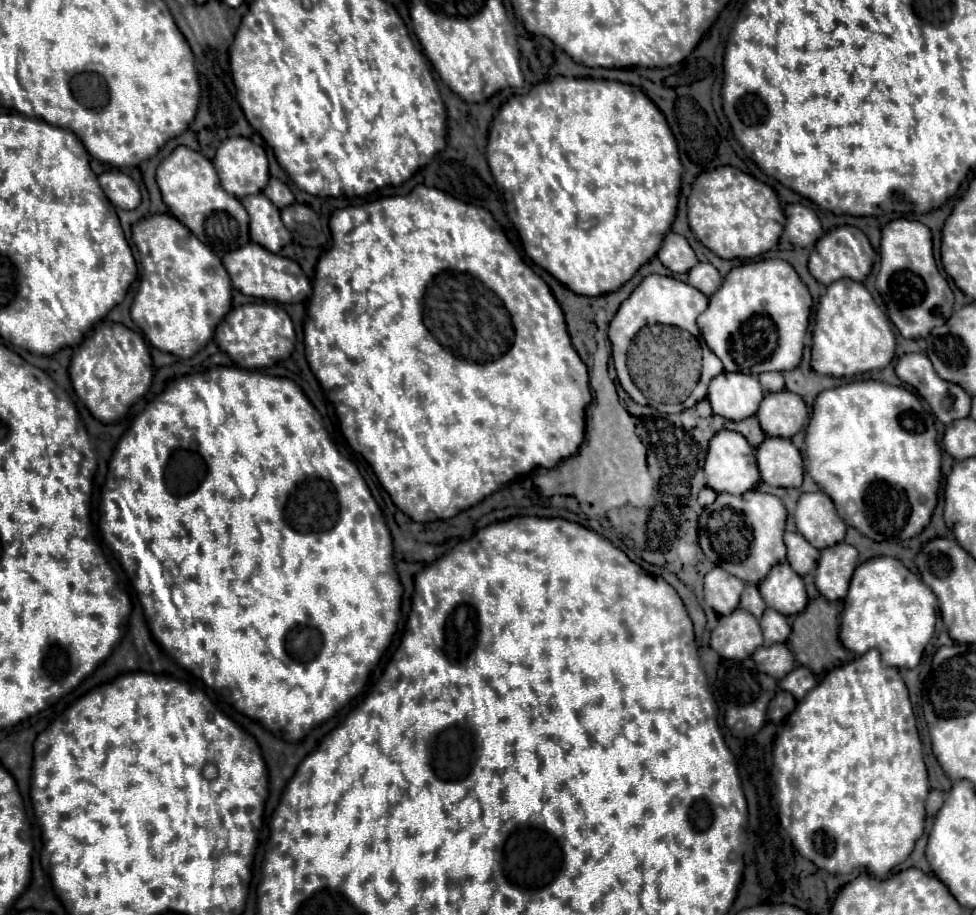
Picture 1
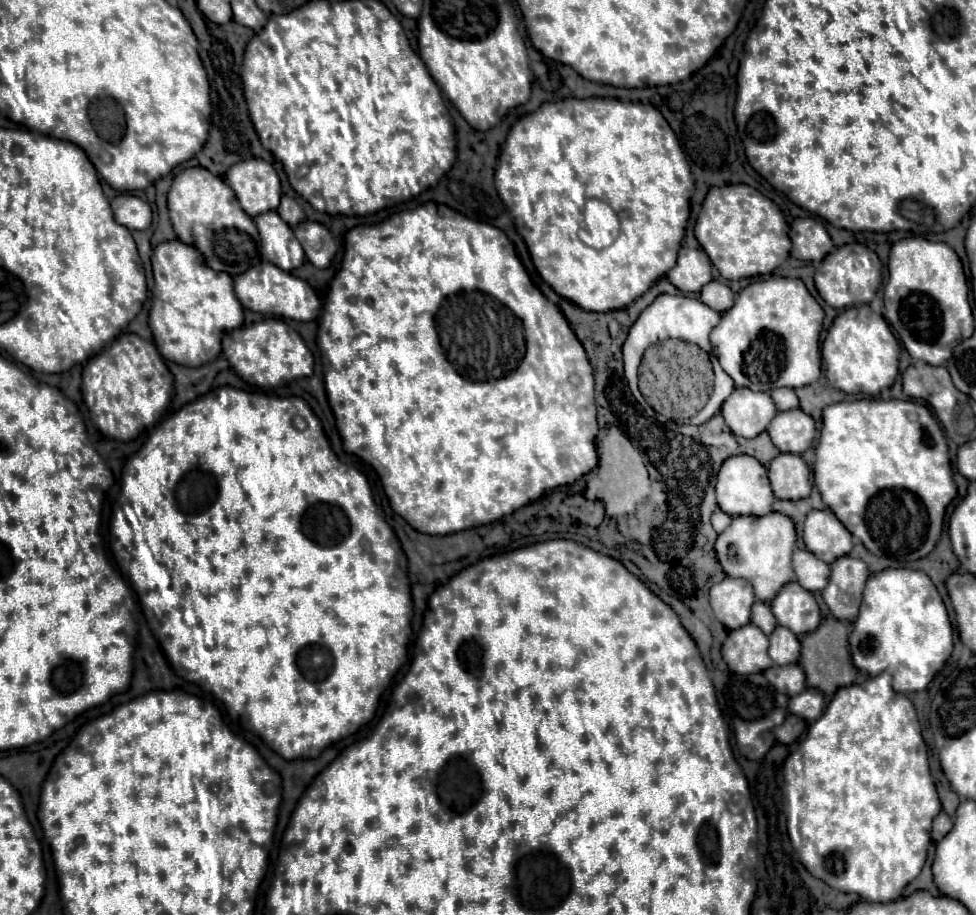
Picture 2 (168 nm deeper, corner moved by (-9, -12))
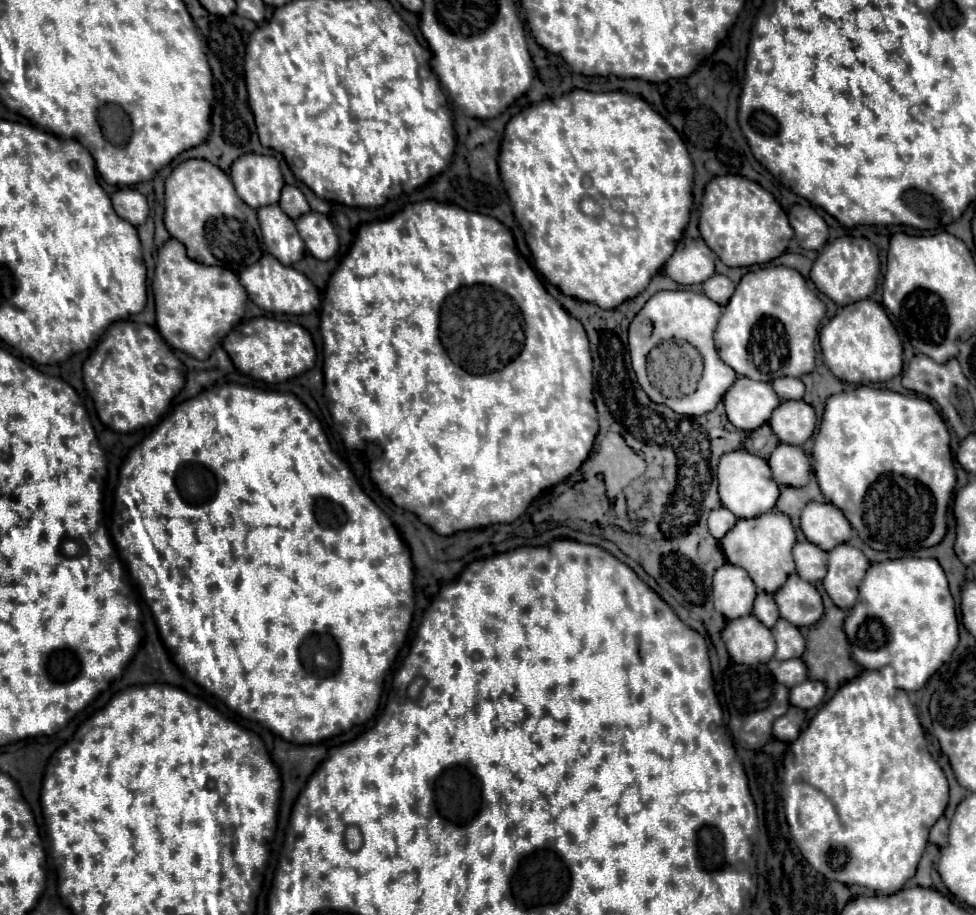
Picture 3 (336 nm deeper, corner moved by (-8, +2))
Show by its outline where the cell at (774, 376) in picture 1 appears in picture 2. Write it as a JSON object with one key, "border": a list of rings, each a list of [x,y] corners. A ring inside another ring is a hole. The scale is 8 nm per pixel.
{"border":[[[781,388],[781,390],[771,390],[771,398],[777,406],[777,410],[793,410],[799,406],[799,398],[793,390]]]}

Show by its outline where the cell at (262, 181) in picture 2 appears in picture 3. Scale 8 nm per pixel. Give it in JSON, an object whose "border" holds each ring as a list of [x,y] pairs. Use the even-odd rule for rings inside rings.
{"border":[[[240,156],[230,168],[230,178],[238,196],[254,210],[268,204],[278,204],[280,200],[284,178],[278,160],[272,156]]]}

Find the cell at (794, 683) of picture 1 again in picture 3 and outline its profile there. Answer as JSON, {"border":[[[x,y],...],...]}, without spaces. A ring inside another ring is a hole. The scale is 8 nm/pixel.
{"border":[[[806,680],[804,684],[798,684],[790,690],[790,704],[798,706],[802,710],[816,708],[824,698],[826,686],[820,680]]]}

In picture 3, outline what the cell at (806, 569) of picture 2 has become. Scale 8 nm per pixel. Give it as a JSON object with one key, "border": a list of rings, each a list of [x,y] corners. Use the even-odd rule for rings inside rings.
{"border":[[[798,542],[792,550],[794,554],[794,564],[796,564],[796,572],[802,580],[808,582],[816,582],[824,578],[826,572],[826,564],[828,564],[828,554],[820,548],[816,548],[812,542]]]}

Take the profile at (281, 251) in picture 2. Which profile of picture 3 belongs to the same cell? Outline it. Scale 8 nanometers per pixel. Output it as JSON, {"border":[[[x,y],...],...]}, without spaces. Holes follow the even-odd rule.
{"border":[[[274,204],[258,210],[266,250],[284,266],[298,262],[304,256],[304,242],[300,240],[294,222]]]}

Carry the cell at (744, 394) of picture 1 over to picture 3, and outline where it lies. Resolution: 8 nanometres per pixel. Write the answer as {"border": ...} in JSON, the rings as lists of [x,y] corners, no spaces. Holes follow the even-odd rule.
{"border":[[[740,376],[726,392],[722,402],[726,406],[728,420],[736,428],[750,432],[770,420],[770,414],[780,404],[780,398],[772,392],[772,384]]]}

